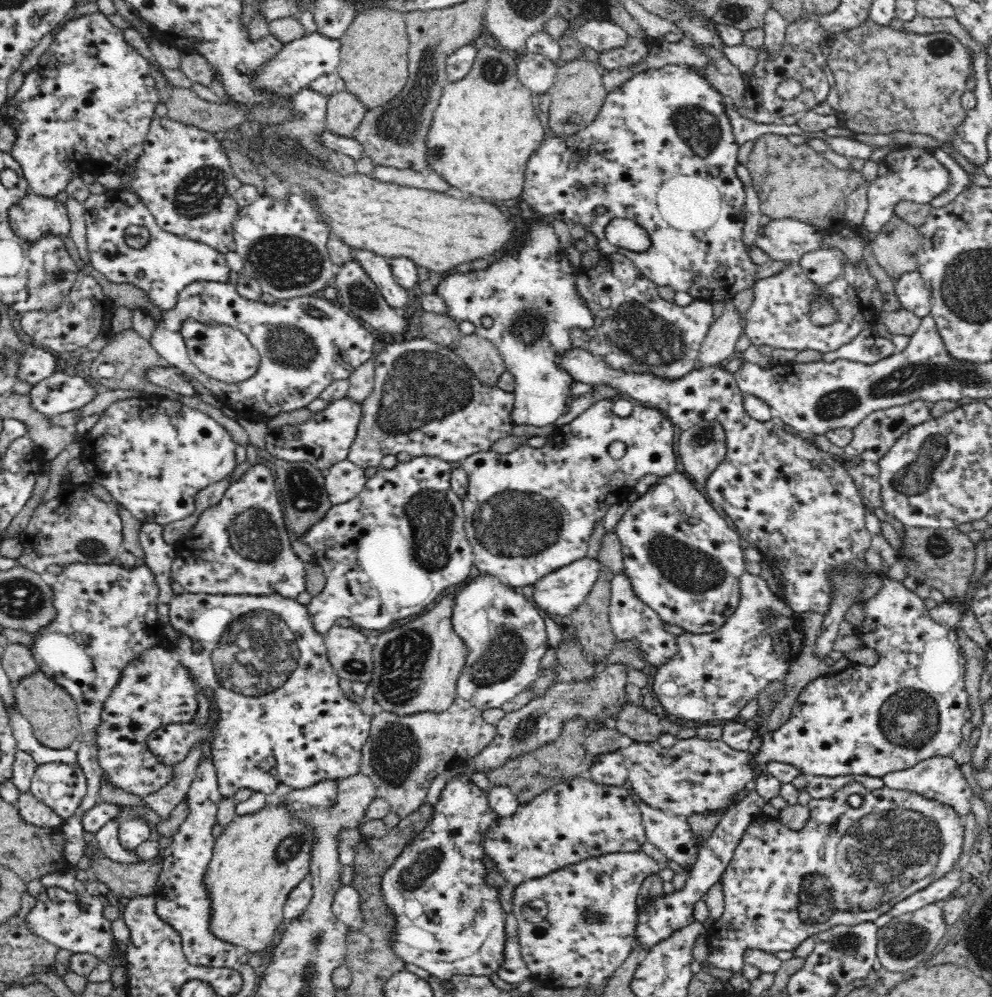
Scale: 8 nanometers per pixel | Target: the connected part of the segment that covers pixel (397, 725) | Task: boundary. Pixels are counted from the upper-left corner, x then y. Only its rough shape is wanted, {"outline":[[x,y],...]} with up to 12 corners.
{"outline":[[458,696],[444,712],[371,716],[360,773],[401,819],[496,727]]}

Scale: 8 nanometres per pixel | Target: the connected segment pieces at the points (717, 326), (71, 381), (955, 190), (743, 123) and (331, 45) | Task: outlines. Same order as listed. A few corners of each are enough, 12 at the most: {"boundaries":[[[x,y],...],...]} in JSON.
{"boundaries":[[[726,310],[702,342],[696,368],[724,365],[736,356],[745,320]],[[60,367],[35,384],[30,405],[47,417],[79,410],[94,383]],[[942,148],[934,157],[948,169],[950,187],[931,200],[933,208],[949,205],[967,188],[970,176]],[[727,98],[725,110],[738,148],[748,140],[772,133],[799,134],[798,125],[752,123],[738,115]],[[317,30],[256,73],[262,93],[290,98],[336,73],[339,40]]]}

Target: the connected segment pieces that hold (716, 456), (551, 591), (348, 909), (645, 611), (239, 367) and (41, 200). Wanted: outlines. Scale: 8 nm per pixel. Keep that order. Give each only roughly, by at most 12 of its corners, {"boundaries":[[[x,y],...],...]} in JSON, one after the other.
{"boundaries":[[[702,420],[678,438],[678,460],[706,484],[726,454],[725,430]],[[587,557],[534,585],[533,601],[566,616],[585,602],[601,568]],[[352,884],[336,890],[331,907],[347,930],[360,930],[364,917]],[[613,575],[608,612],[616,640],[637,640],[656,670],[678,654],[676,636]],[[186,320],[190,360],[225,383],[254,376],[260,353],[228,325]],[[30,189],[9,208],[9,225],[28,242],[70,232],[64,202]]]}

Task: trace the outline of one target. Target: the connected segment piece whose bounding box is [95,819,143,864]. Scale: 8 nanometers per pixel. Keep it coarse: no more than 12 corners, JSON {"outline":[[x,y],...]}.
{"outline":[[109,820],[95,837],[102,854],[118,863],[137,863],[135,850],[121,844],[116,826]]}

